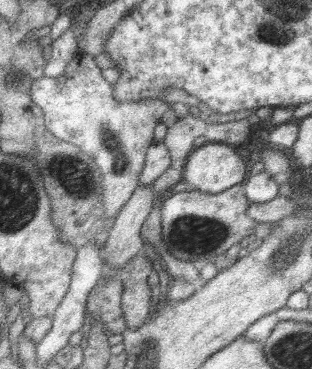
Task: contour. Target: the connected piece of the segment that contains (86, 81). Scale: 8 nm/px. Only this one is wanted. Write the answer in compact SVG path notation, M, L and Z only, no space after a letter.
M77 47L63 75L33 81L31 103L43 111L45 129L51 135L65 143L77 145L95 161L101 173L101 205L105 211L105 221L111 221L139 187L139 175L145 165L147 149L155 141L153 127L161 123L161 117L171 105L159 99L131 103L115 101L113 85L101 77L103 69L99 69L93 59L95 57Z

